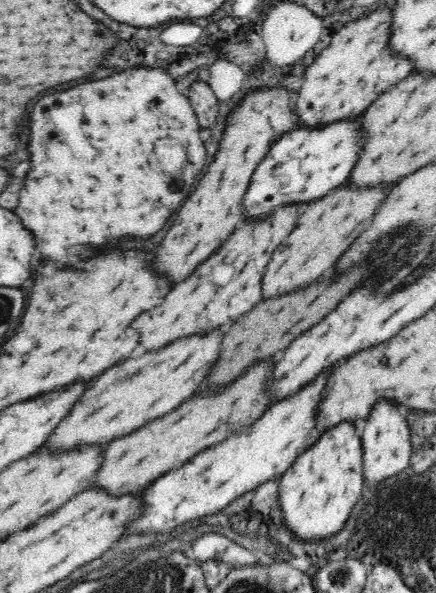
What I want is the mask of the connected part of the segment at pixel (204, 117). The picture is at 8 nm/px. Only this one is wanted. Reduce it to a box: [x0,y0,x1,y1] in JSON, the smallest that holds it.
[187,80,220,128]

